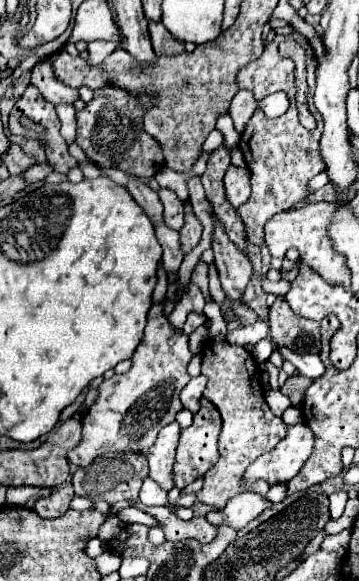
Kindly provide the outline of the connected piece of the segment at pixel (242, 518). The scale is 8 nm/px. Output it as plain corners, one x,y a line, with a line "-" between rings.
241,492
241,494
233,496
223,510
209,512
205,518
213,526
231,526
235,530
241,530
269,506
271,506
271,502
267,502
259,494
255,494
255,492

